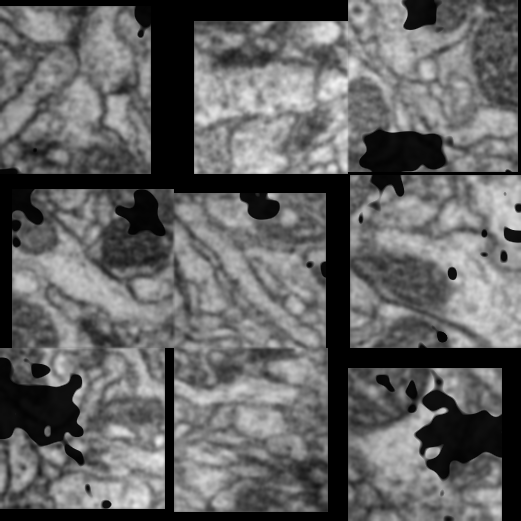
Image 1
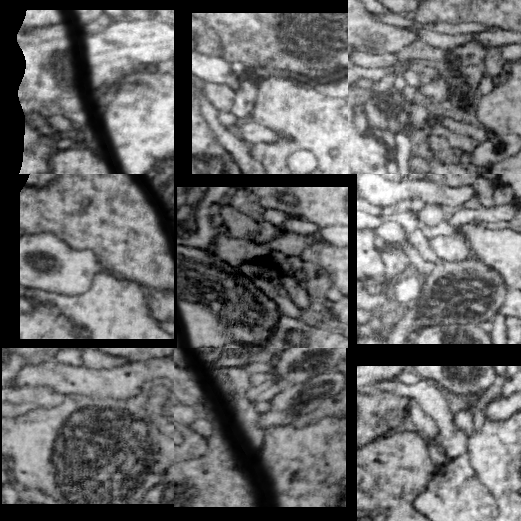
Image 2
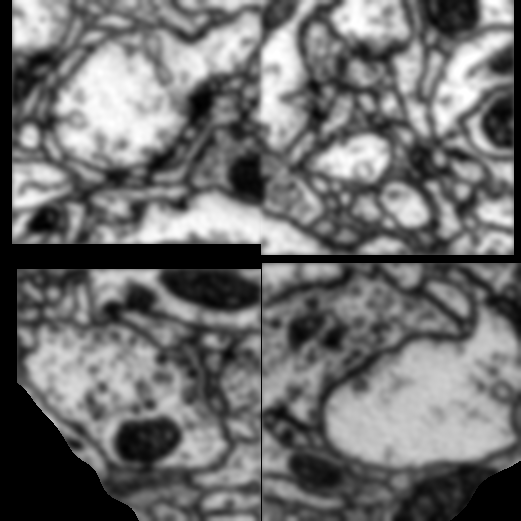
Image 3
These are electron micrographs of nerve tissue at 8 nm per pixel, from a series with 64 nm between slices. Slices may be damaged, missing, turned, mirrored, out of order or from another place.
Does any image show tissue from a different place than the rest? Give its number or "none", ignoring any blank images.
3

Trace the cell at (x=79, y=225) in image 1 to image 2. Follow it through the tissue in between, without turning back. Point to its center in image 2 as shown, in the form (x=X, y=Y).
(x=514, y=331)

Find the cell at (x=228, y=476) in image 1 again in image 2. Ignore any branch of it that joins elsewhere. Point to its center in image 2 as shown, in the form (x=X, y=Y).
(x=368, y=35)

